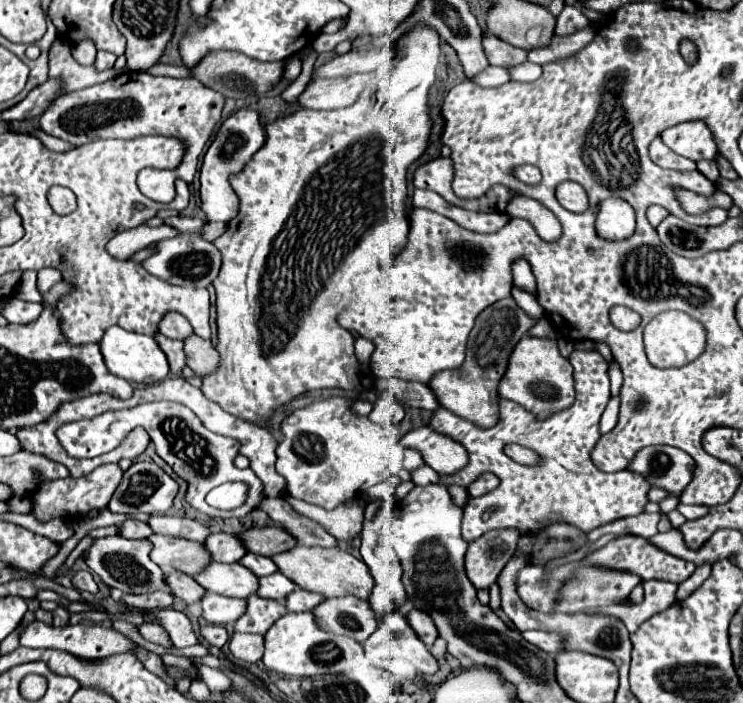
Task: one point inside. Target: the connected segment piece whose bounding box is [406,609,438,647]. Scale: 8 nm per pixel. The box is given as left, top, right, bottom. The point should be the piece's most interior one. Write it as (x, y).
(421, 623)

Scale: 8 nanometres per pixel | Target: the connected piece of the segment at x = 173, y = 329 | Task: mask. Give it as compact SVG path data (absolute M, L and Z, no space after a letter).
M176 311L166 313L158 325L158 331L170 339L186 339L188 335L192 335L192 327L188 323L188 319Z

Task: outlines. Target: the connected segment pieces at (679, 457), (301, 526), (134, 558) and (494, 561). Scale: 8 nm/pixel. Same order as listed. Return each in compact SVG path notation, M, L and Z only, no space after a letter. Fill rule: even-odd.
M652 445L644 447L628 469L644 475L654 487L660 487L670 495L680 495L692 481L694 459L678 447Z
M266 497L260 503L260 509L264 509L274 523L278 523L282 529L292 533L292 537L296 537L298 545L308 545L308 547L316 547L316 545L318 547L336 547L338 545L338 541L332 535L328 535L322 529L322 525L318 525L310 517L298 513L282 497L276 497L276 499Z
M112 535L112 537L102 537L102 539L94 539L92 547L88 549L88 555L86 555L86 565L110 587L116 587L120 589L122 593L152 593L156 589L166 589L166 583L164 583L164 573L162 569L150 561L148 553L150 553L152 545L150 541L146 539L124 539L120 535Z
M512 529L490 531L472 541L466 551L466 573L476 589L490 589L506 561L516 553L518 533Z

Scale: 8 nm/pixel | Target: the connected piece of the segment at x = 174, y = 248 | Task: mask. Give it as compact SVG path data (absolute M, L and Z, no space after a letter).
M176 215L176 217L168 217L164 219L166 225L174 227L178 231L176 237L172 239L164 239L164 241L158 241L154 247L156 247L156 253L152 253L148 259L142 261L142 267L168 281L170 285L180 285L180 287L208 287L216 277L218 277L218 271L220 271L220 263L222 263L222 257L220 257L220 251L214 247L214 243L206 241L202 237L202 227L204 227L204 219L198 219L198 217L182 217L182 215Z

